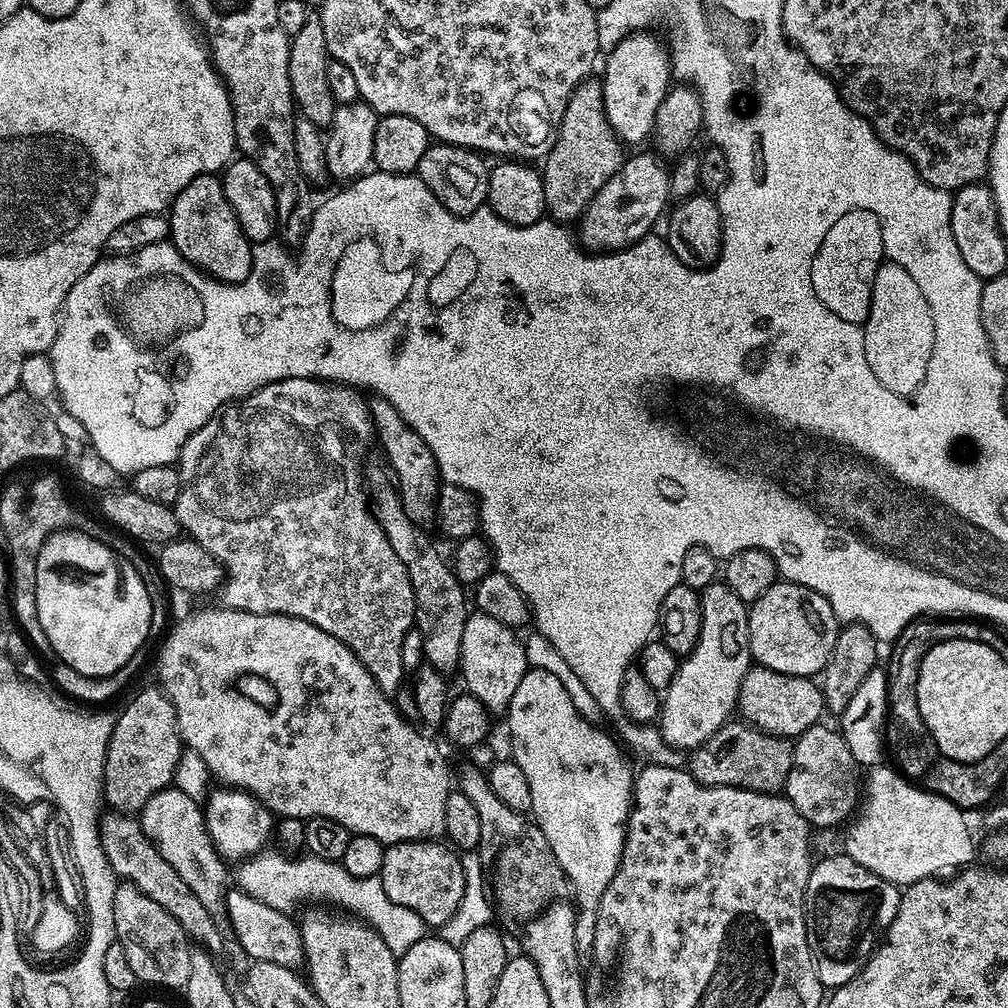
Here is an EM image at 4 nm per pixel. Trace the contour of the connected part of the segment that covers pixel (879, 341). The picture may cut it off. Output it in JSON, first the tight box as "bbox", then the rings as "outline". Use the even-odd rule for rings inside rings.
{"bbox":[862,262,936,396],"outline":[[[891,262],[877,267],[874,272],[872,304],[884,316],[872,316],[863,321],[862,335],[866,362],[874,370],[874,378],[899,396],[913,396],[926,378],[926,366],[936,354],[936,317],[933,305],[926,302],[922,286]],[[876,288],[876,289],[875,289]]]}

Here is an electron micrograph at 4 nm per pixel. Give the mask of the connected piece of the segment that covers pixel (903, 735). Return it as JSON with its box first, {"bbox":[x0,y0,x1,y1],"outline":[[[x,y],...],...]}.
{"bbox":[886,618,997,778],"outline":[[[921,618],[911,620],[902,630],[902,634],[891,645],[892,653],[888,656],[886,671],[888,673],[888,722],[886,725],[886,748],[890,753],[891,763],[897,769],[903,764],[908,764],[908,768],[920,768],[922,778],[927,777],[934,764],[938,760],[936,744],[932,741],[932,736],[926,730],[922,722],[922,710],[918,710],[918,670],[922,670],[922,658],[934,646],[938,646],[947,640],[969,640],[970,642],[982,642],[984,638],[976,636],[976,630],[980,632],[996,633],[997,629],[991,623],[981,622],[976,618]]]}

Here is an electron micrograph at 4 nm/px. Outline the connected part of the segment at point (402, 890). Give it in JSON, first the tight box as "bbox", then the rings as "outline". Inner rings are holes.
{"bbox":[379,840,465,928],"outline":[[[411,840],[385,847],[379,877],[392,902],[414,910],[427,927],[441,928],[457,910],[465,892],[461,857],[451,848],[438,850],[436,840]]]}

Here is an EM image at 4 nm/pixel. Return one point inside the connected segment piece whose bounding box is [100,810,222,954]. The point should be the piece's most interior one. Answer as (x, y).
(134, 859)

